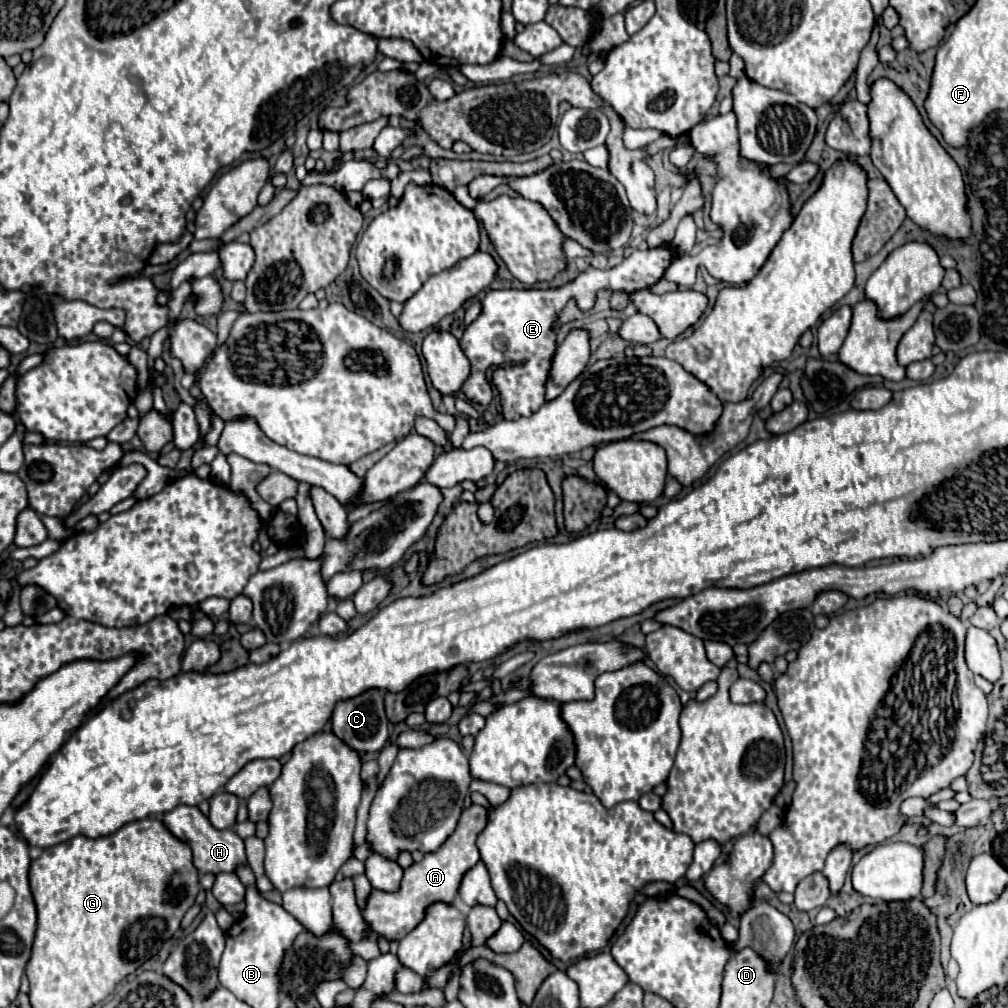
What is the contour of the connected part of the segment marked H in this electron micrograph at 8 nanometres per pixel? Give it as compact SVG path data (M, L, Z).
M180 805L174 811L166 813L162 817L164 825L186 845L190 845L192 853L194 853L194 865L200 873L210 873L210 875L218 875L218 873L232 873L236 871L240 865L246 865L246 853L244 853L244 841L232 831L232 829L214 829L210 825L210 821L200 813L198 807L188 807L188 805Z

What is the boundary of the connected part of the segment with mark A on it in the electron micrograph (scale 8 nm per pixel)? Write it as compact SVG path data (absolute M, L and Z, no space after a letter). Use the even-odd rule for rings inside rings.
M470 805L462 811L460 823L456 831L442 843L442 847L434 853L426 853L420 863L412 863L408 869L404 869L404 877L400 881L400 891L376 891L372 889L366 905L362 907L362 917L370 931L374 931L376 939L388 939L388 941L400 941L404 935L408 935L422 919L428 905L436 901L452 903L456 899L456 891L460 885L462 875L480 859L480 853L476 849L476 835L486 825L486 811L480 805Z

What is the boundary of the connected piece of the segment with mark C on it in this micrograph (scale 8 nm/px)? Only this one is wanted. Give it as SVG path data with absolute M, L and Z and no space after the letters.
M368 689L352 699L342 699L336 703L332 713L332 731L358 753L362 751L380 751L388 741L388 717L384 711L384 691Z

